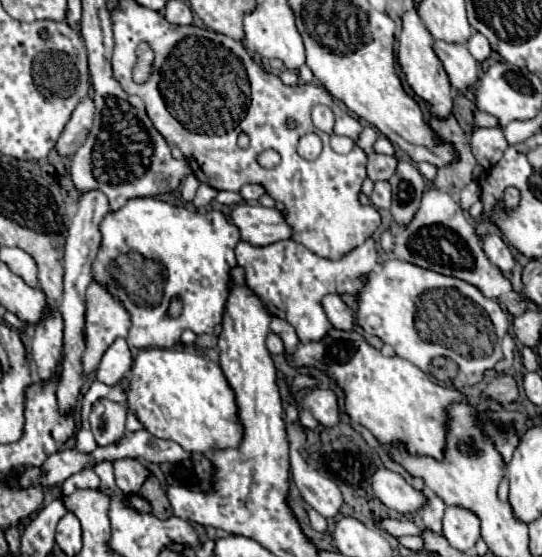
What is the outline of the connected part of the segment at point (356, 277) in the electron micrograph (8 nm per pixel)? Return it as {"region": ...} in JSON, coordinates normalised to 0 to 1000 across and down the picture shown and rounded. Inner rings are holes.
{"region":[[[686,427],[649,445],[627,467],[601,467],[542,431],[506,434],[487,445],[461,442],[458,434],[439,434],[435,467],[439,478],[450,481],[458,517],[476,531],[476,539],[483,539],[494,564],[535,578],[557,614],[576,614],[601,603],[601,596],[613,589],[590,546],[594,531],[609,524],[661,528],[675,492],[697,474],[697,452]]]}

